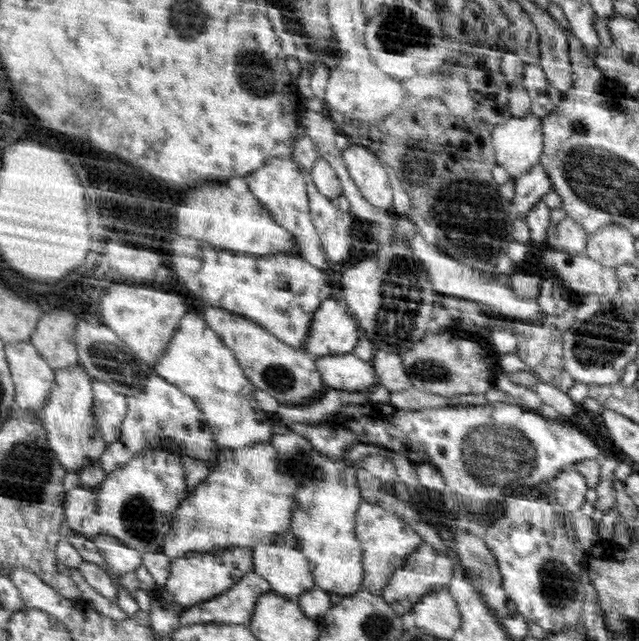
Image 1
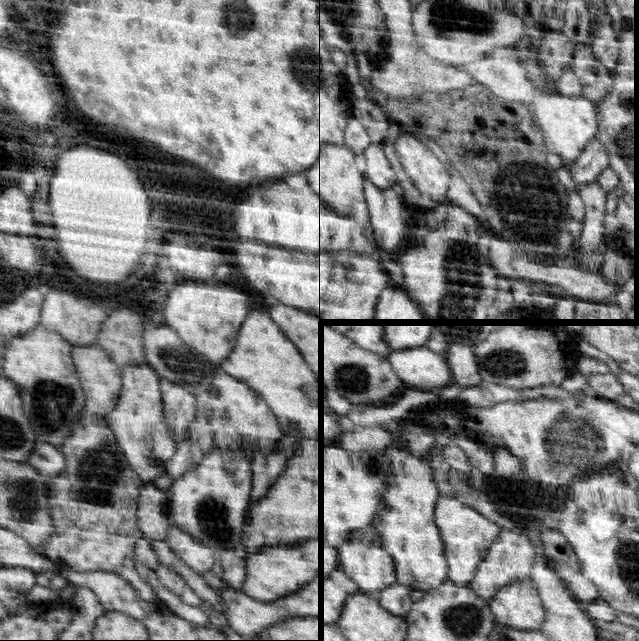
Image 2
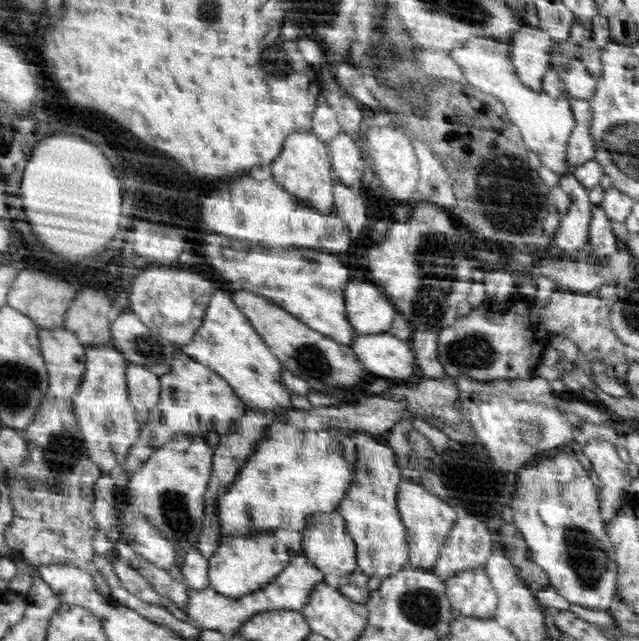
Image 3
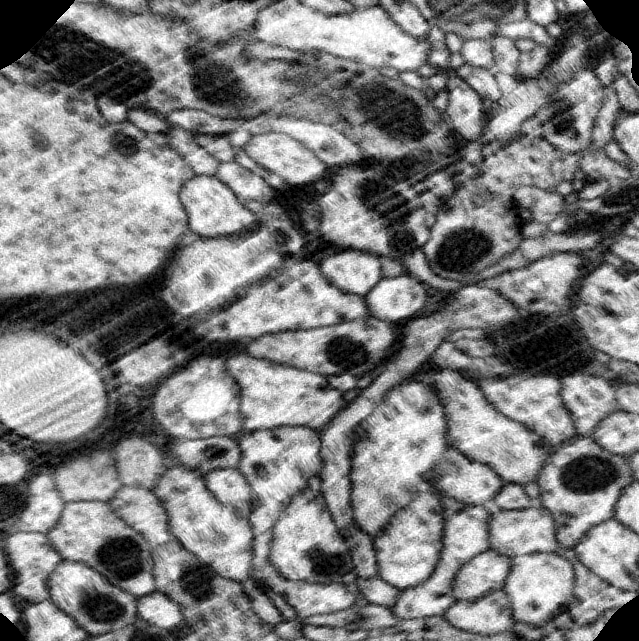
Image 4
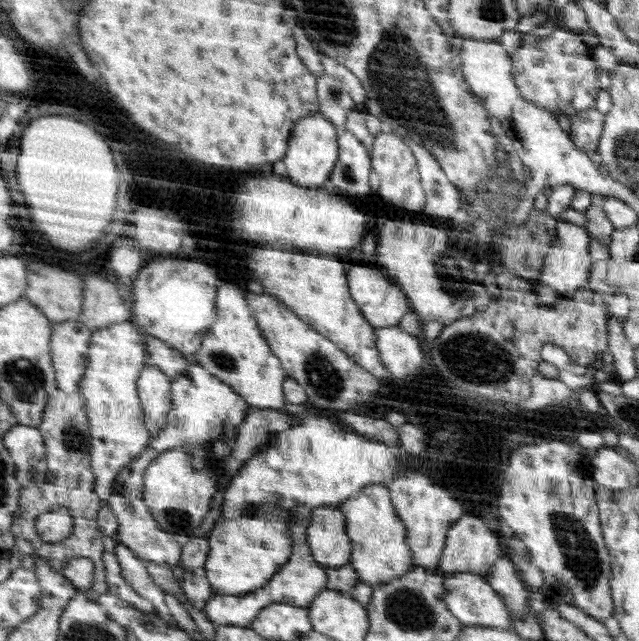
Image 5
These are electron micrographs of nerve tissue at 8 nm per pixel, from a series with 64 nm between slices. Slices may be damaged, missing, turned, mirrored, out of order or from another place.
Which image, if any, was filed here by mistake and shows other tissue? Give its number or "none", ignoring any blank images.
none

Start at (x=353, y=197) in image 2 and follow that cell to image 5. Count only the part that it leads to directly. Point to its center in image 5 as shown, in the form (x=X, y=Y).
(x=313, y=152)

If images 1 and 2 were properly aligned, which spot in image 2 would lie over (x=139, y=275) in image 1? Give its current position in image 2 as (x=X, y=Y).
(x=201, y=276)

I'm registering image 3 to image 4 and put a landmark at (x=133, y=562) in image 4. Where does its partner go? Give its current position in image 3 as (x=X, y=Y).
(x=25, y=395)

